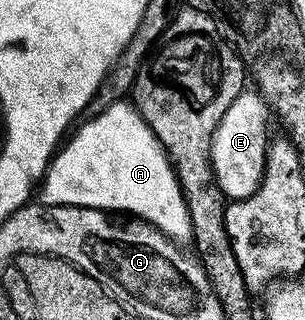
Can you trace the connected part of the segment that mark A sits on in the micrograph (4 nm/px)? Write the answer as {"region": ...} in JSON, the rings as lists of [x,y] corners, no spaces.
{"region":[[[120,101],[107,107],[105,113],[86,120],[82,125],[84,127],[75,136],[72,134],[52,158],[47,173],[41,180],[42,202],[51,205],[96,207],[102,211],[134,215],[161,229],[173,240],[190,240],[189,209],[183,200],[183,191],[179,188],[179,178],[175,176],[175,170],[167,160],[167,152],[159,144],[149,125],[145,125],[134,106],[130,102]]]}

